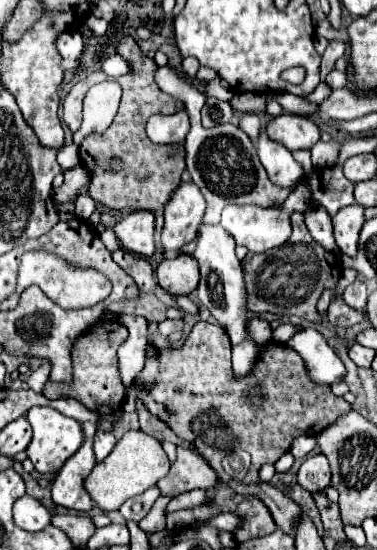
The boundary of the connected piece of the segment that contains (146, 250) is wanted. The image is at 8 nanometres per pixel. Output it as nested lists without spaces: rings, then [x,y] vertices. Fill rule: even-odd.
[[[137,210],[129,212],[121,222],[113,226],[121,246],[127,252],[139,254],[139,256],[151,256],[155,252],[153,244],[153,230],[155,230],[155,218],[153,212]]]

